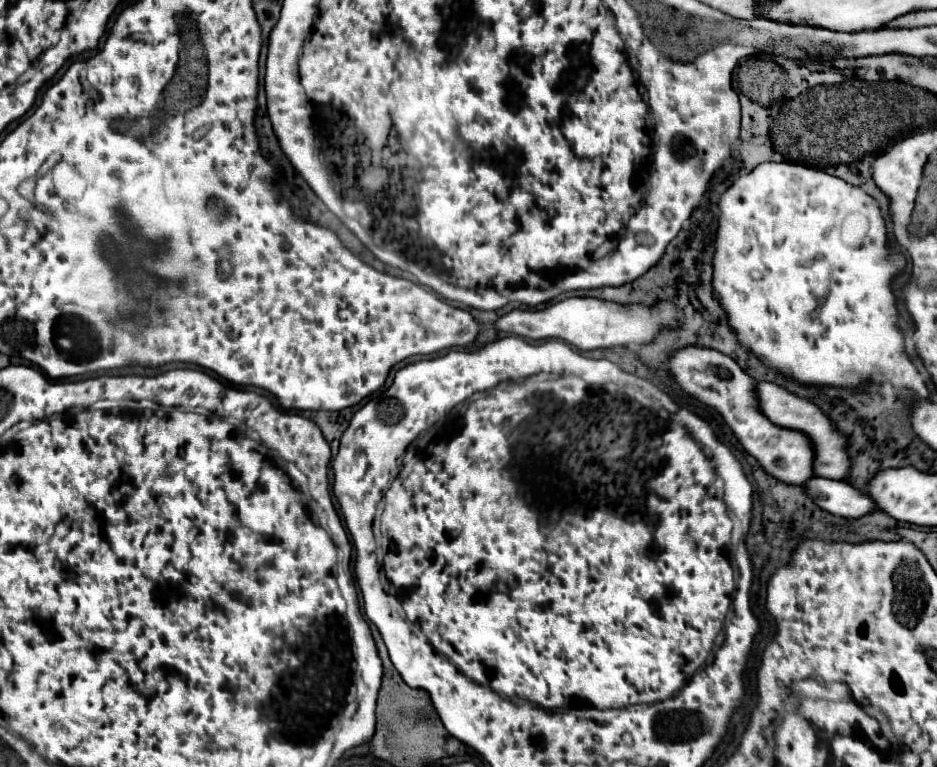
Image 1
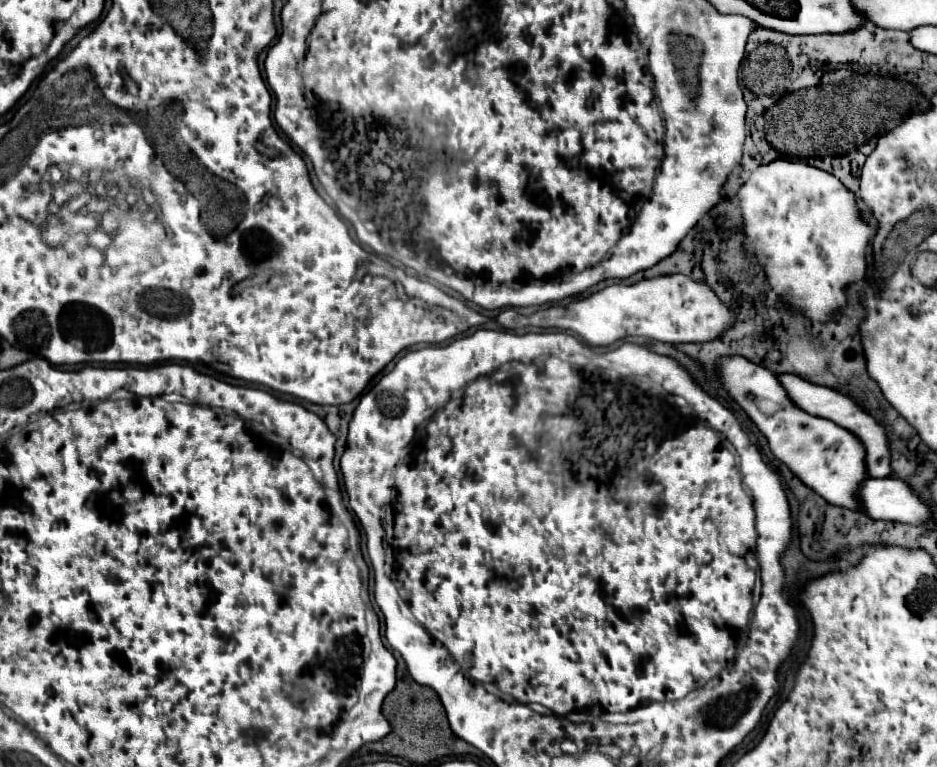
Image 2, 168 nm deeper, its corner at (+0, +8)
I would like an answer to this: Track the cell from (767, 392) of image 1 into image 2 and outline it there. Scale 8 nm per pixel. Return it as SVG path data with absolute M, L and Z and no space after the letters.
M781 374L779 380L785 386L789 398L801 410L805 410L805 412L809 412L813 416L829 418L837 426L841 426L841 428L853 432L857 438L861 438L861 442L867 448L867 466L869 466L869 476L871 478L889 478L893 474L893 468L891 468L891 450L889 450L889 440L887 440L885 428L871 414L867 414L855 400L851 400L849 396L845 396L845 394L837 392L837 390L831 390L827 386L811 384L811 382L803 380L803 378L795 376L795 374Z

